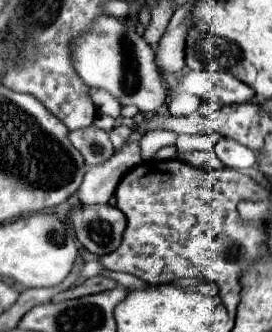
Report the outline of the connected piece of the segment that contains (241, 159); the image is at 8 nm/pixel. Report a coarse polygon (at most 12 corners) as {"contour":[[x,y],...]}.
{"contour":[[223,139],[215,145],[225,167],[245,171],[255,165],[255,151]]}

